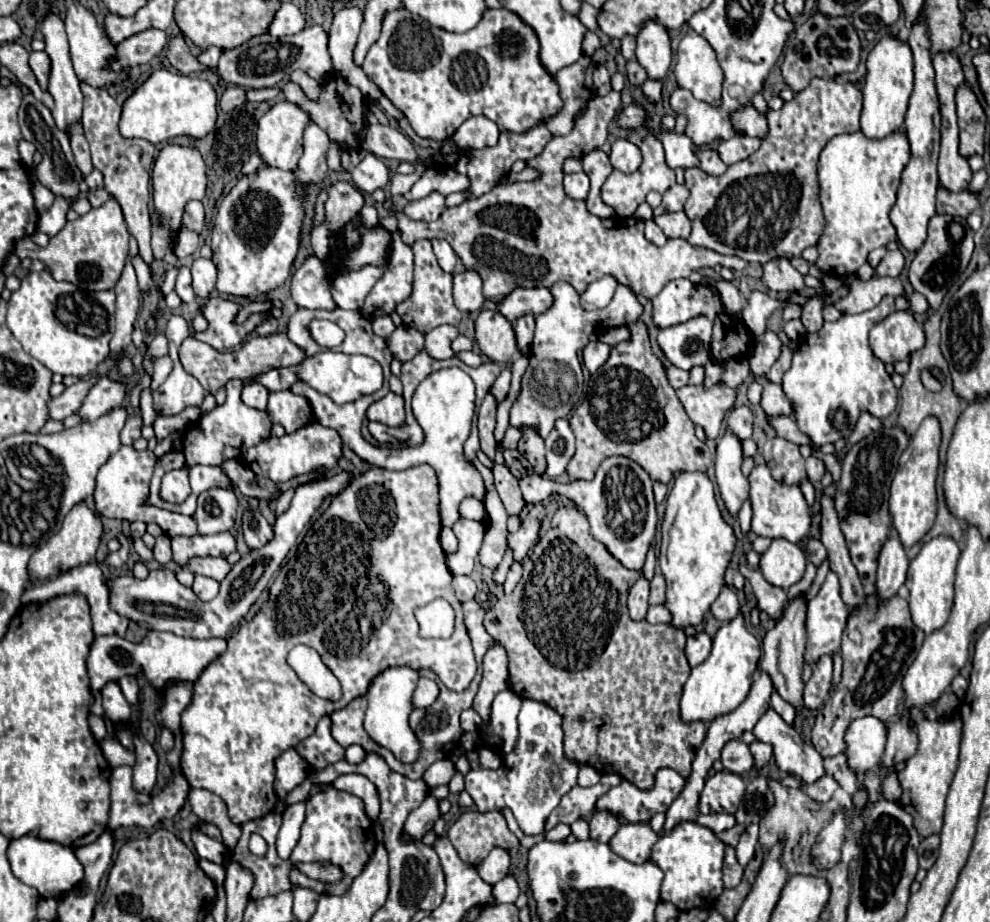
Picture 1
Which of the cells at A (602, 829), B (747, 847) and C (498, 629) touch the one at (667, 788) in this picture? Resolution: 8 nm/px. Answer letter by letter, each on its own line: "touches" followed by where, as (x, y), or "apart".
A: touches (611, 812)
B: apart
C: touches (654, 778)

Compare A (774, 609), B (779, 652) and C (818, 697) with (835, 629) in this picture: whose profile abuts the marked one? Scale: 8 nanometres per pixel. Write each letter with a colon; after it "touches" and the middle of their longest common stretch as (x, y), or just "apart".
A: apart
B: touches (806, 631)
C: touches (821, 656)

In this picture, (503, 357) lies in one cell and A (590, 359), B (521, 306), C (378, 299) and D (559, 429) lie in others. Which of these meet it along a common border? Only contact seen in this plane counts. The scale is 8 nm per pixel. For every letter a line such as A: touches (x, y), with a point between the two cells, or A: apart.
A: apart
B: touches (505, 317)
C: apart
D: apart

